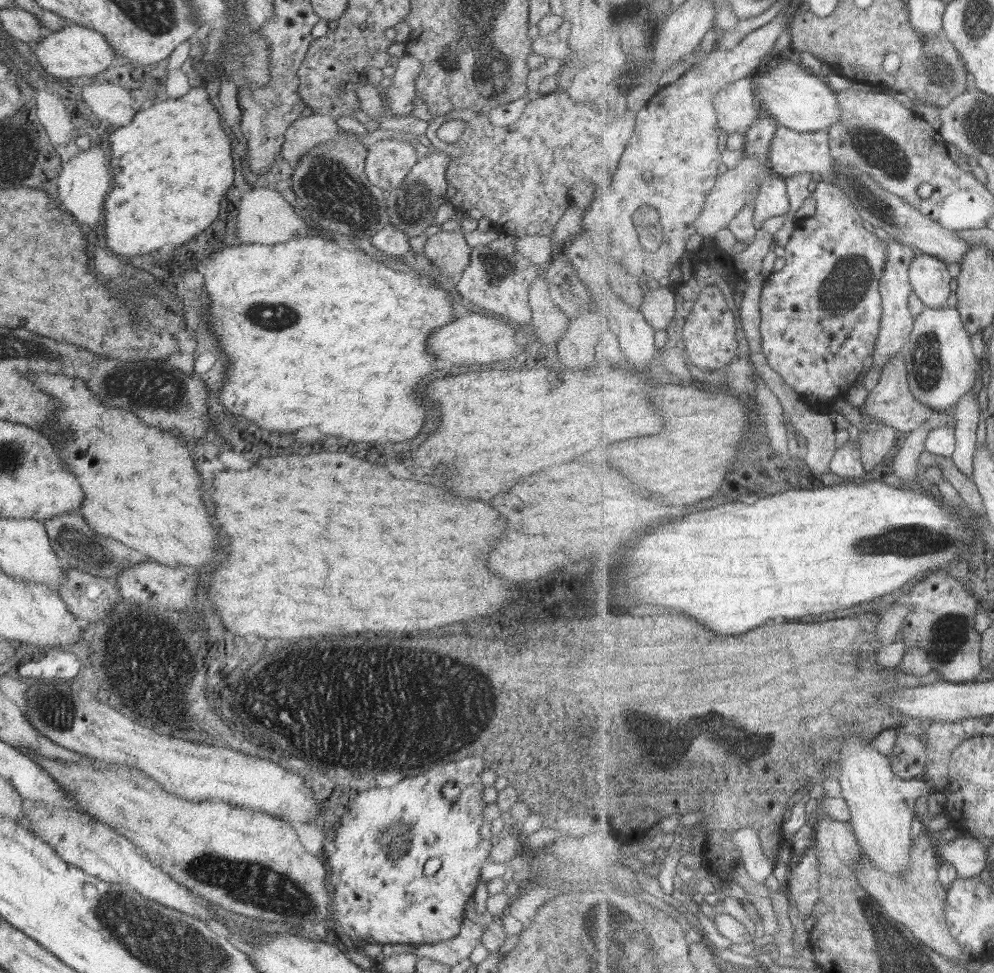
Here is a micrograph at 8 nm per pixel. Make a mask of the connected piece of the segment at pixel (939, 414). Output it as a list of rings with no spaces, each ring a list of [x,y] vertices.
[[[907,349],[900,351],[893,358],[894,362],[890,362],[890,364],[885,365],[879,371],[879,374],[881,374],[880,380],[869,393],[864,404],[860,407],[861,414],[873,414],[886,424],[895,426],[905,435],[909,435],[913,431],[918,430],[924,423],[932,425],[933,429],[944,425],[957,428],[958,421],[955,411],[933,410],[932,407],[924,404],[912,392],[910,370],[908,370],[909,356],[907,355]]]

